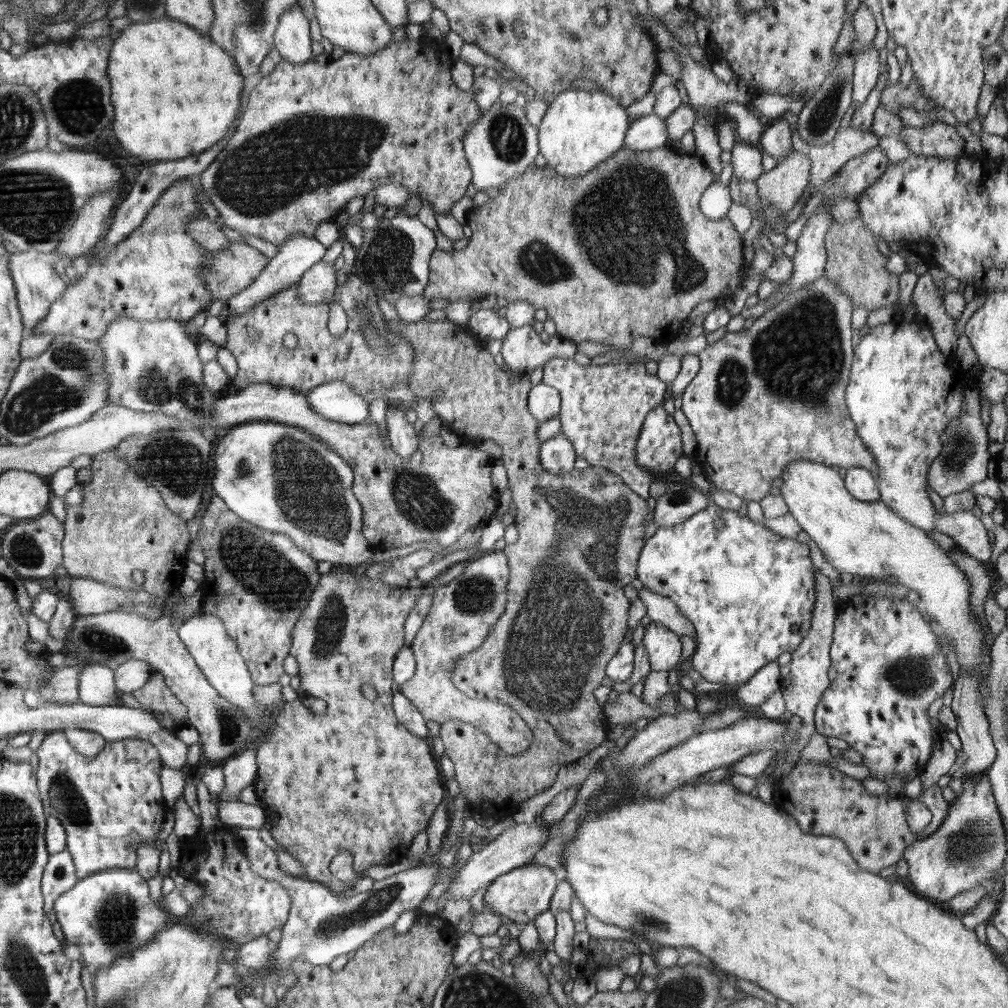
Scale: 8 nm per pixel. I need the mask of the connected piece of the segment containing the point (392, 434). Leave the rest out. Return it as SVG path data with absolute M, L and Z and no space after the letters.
M395 404L387 406L385 422L391 450L395 450L397 456L411 458L417 452L417 432L413 432L413 426L405 420L403 410L397 410Z

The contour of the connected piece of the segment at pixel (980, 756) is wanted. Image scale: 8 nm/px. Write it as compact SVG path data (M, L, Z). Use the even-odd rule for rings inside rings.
M957 676L955 686L953 686L953 700L951 700L951 712L957 720L957 734L961 740L961 748L957 750L957 760L951 766L951 772L955 774L959 768L963 770L963 780L977 776L977 774L985 774L991 766L993 760L997 758L997 748L993 744L991 732L989 732L989 722L981 712L981 704L979 704L979 678L977 676Z

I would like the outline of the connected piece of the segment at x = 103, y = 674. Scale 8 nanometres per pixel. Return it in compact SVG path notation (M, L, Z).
M85 664L77 676L79 702L85 706L121 706L121 694L115 690L115 670L101 664Z

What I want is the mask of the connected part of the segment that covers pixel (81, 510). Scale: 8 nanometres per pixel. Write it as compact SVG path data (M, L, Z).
M117 450L95 454L89 472L89 484L77 484L83 492L81 504L65 508L63 566L67 574L121 590L147 590L163 600L181 584L185 544L189 544L185 520L167 508L161 492L121 460Z

